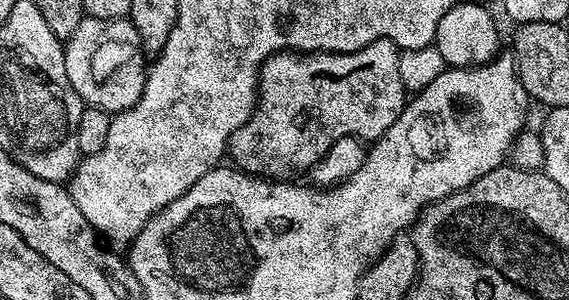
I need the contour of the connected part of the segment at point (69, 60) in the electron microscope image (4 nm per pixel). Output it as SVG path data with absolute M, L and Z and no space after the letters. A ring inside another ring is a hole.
M85 16L64 42L66 76L88 106L119 112L128 110L142 96L146 77L146 57L134 24L128 18L98 20Z

